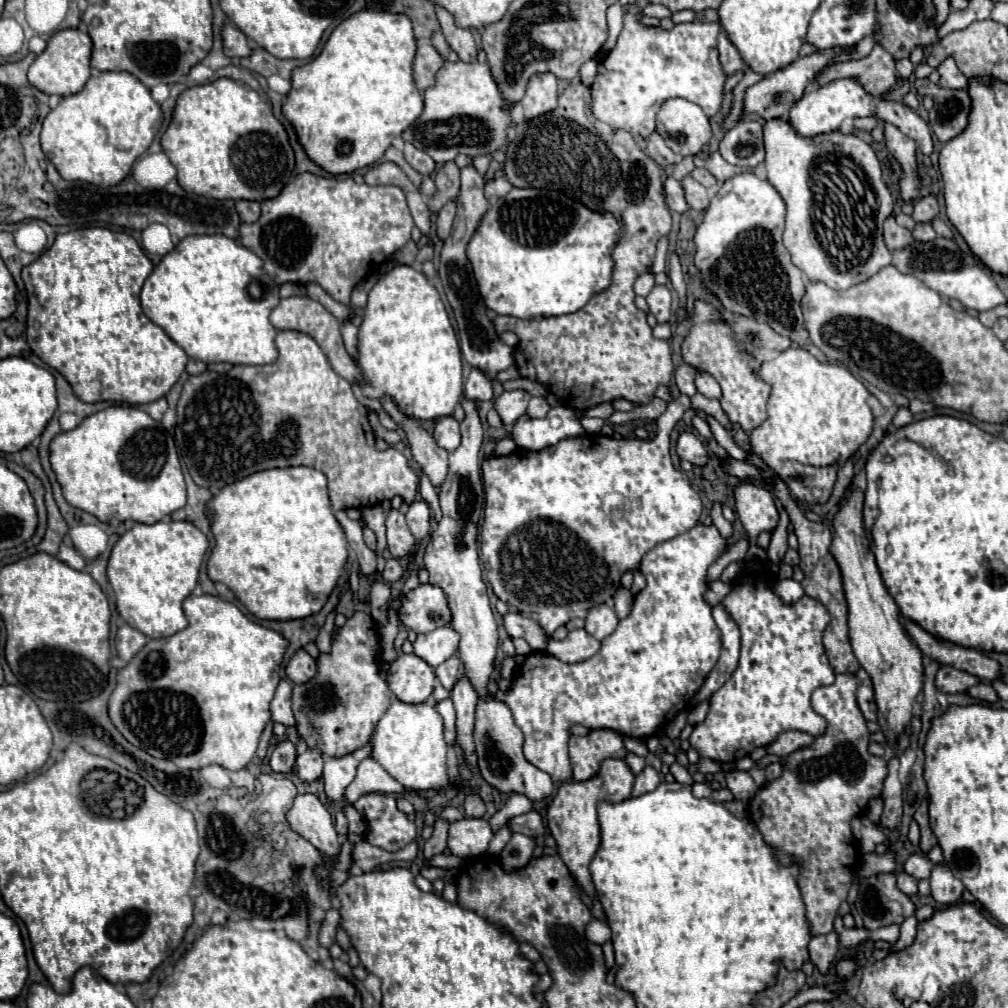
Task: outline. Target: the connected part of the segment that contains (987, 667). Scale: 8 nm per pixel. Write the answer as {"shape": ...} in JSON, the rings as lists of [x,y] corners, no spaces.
{"shape":[[[904,621],[904,629],[908,633],[908,637],[914,641],[914,645],[930,659],[938,661],[940,665],[952,665],[960,671],[968,671],[972,675],[976,675],[978,679],[986,679],[986,681],[994,681],[1000,675],[1000,665],[982,655],[976,649],[968,649],[968,647],[960,647],[956,643],[948,643],[944,639],[936,639],[934,635],[928,635],[928,631],[924,631],[918,623],[912,621]]]}

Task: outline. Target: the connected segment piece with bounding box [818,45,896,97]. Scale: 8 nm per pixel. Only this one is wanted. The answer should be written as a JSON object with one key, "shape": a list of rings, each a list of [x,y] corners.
{"shape":[[[876,45],[874,51],[864,59],[852,59],[852,61],[834,63],[834,65],[826,67],[820,73],[818,83],[824,85],[824,83],[828,83],[832,79],[840,79],[840,77],[856,77],[870,95],[880,97],[886,91],[890,91],[890,87],[896,81],[894,59],[888,51],[884,51],[880,45]]]}

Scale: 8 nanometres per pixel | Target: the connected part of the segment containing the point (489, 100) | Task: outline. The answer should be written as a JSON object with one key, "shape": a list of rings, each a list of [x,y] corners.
{"shape":[[[444,61],[436,73],[436,85],[424,91],[424,113],[410,125],[402,139],[426,151],[438,167],[454,161],[456,155],[490,155],[506,143],[506,131],[512,127],[512,105],[500,95],[488,63]]]}

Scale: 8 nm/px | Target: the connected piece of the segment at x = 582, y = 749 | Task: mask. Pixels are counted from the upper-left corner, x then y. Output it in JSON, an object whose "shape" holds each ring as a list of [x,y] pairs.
{"shape":[[[590,731],[588,737],[570,739],[570,761],[574,781],[588,781],[598,775],[604,759],[626,759],[628,751],[616,731]]]}

